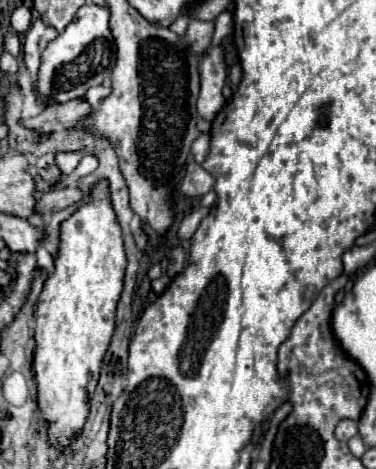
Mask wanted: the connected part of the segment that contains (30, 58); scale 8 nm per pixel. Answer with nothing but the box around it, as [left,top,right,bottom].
[23,18,61,106]

